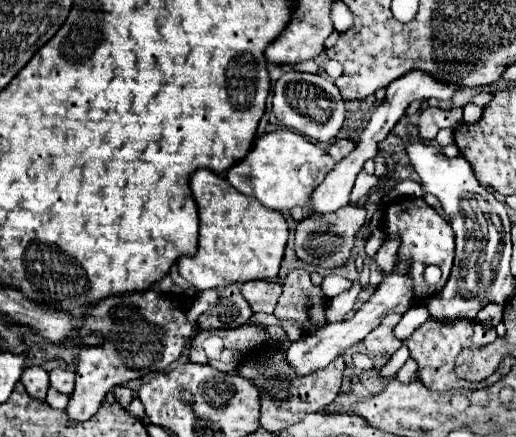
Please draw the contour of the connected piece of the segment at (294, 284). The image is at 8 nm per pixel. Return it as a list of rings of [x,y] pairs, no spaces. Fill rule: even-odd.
[[[295,268],[287,274],[287,278],[283,282],[283,294],[277,302],[275,316],[279,320],[295,320],[297,326],[301,330],[305,330],[303,334],[309,336],[311,332],[317,332],[325,324],[329,324],[329,320],[325,316],[321,316],[313,322],[311,308],[321,308],[325,312],[327,304],[329,304],[329,298],[321,290],[321,286],[311,284],[309,272],[303,268]],[[319,298],[323,298],[323,300],[319,302]]]

